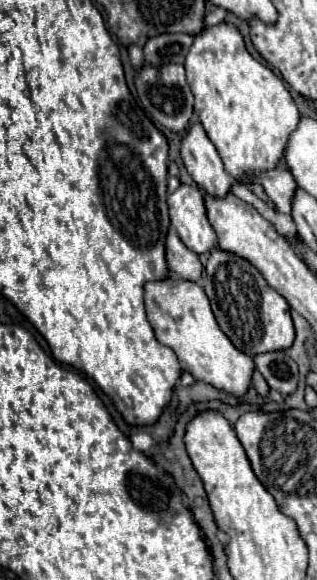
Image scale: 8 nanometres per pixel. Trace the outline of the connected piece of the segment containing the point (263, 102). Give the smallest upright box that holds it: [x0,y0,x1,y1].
[185,22,301,176]

